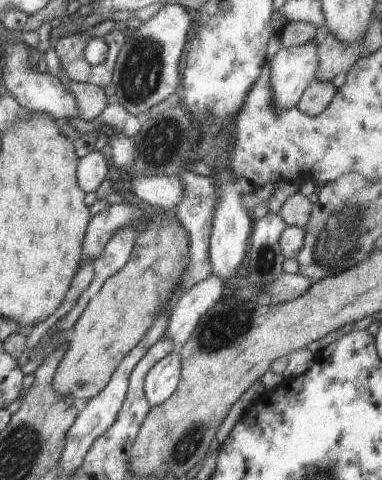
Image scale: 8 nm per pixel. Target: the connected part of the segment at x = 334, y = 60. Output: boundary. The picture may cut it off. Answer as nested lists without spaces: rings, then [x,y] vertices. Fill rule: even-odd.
[[[329,32],[326,35],[319,36],[318,42],[318,70],[316,70],[316,81],[331,81],[337,76],[346,74],[361,54],[360,42],[354,42],[350,46],[338,42],[334,34]]]

